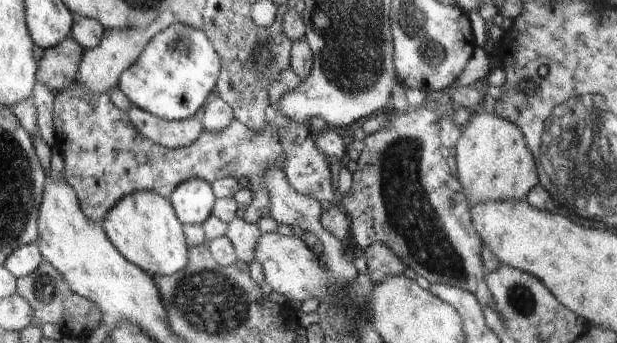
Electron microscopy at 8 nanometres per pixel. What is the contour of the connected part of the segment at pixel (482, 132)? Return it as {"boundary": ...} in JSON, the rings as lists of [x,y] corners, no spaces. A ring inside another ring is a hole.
{"boundary":[[[481,108],[475,111],[469,126],[463,127],[463,134],[459,142],[455,145],[455,162],[457,162],[457,176],[462,187],[470,194],[467,196],[468,205],[475,208],[477,204],[493,201],[525,200],[527,194],[531,192],[539,183],[537,172],[537,161],[529,150],[527,138],[523,136],[521,130],[515,124],[511,124],[507,119],[499,118],[495,114],[485,113]]]}

